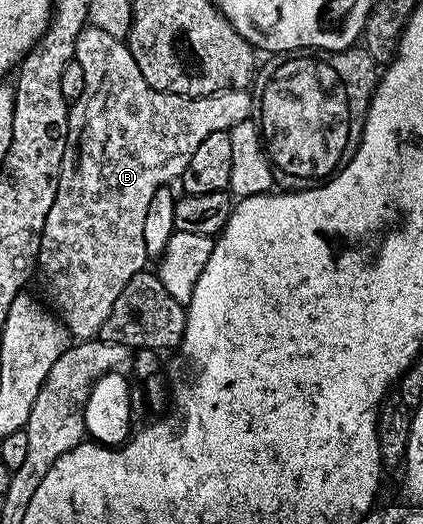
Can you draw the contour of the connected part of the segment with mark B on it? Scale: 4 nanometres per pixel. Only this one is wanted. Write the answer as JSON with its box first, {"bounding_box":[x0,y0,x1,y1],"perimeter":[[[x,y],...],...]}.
{"bounding_box":[36,26,253,339],"perimeter":[[[90,26],[83,29],[83,33],[77,38],[77,50],[75,51],[75,61],[81,66],[81,71],[85,74],[85,90],[81,90],[81,98],[77,98],[70,105],[67,117],[69,118],[69,134],[67,135],[67,149],[63,165],[59,167],[59,185],[57,194],[53,198],[53,207],[49,209],[49,218],[45,218],[45,230],[41,230],[41,250],[36,264],[38,273],[45,280],[46,299],[52,309],[58,314],[60,320],[66,325],[68,333],[76,339],[94,339],[108,318],[113,304],[117,302],[117,297],[125,288],[133,274],[144,271],[148,267],[149,259],[145,250],[144,241],[144,221],[145,214],[148,213],[149,202],[152,201],[159,187],[170,185],[175,180],[182,177],[184,170],[189,166],[189,158],[193,158],[193,150],[209,138],[209,134],[218,132],[230,132],[237,122],[245,122],[253,116],[253,96],[250,91],[242,88],[225,90],[224,92],[214,92],[208,96],[178,96],[169,94],[161,90],[153,90],[149,82],[141,74],[137,62],[133,58],[131,49],[116,33],[106,32],[100,28]]]}

